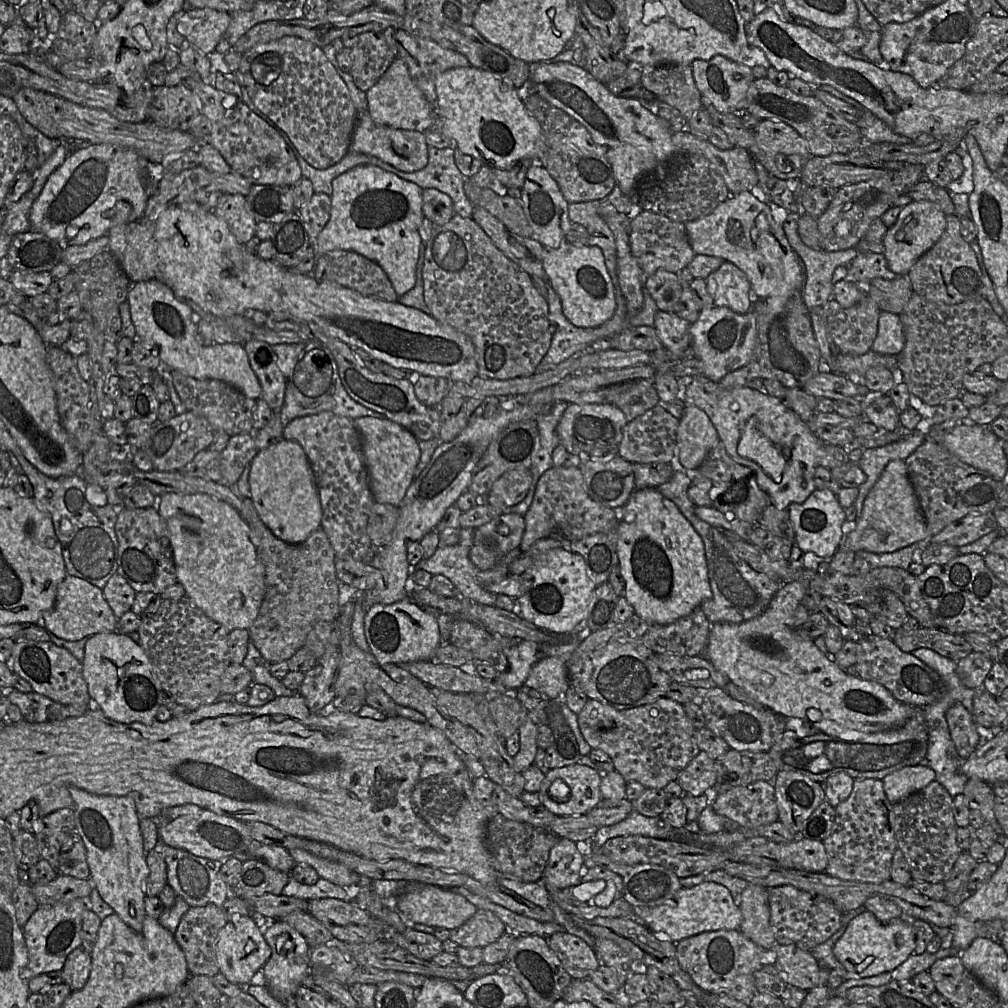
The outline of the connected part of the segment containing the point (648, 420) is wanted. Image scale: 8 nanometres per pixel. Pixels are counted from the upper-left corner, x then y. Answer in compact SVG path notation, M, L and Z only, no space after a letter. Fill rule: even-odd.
M659 403L627 423L618 445L618 455L630 463L674 463L678 425L679 420L666 410L663 403Z

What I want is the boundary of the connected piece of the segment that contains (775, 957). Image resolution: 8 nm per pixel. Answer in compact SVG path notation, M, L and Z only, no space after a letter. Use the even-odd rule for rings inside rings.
M776 943L767 952L767 962L774 965L788 986L808 991L818 984L819 964L810 951Z

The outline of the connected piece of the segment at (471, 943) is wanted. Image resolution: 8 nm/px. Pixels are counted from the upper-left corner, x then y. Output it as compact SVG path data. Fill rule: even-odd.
M477 909L476 913L461 926L450 930L450 940L464 948L484 948L497 941L507 927L491 911Z

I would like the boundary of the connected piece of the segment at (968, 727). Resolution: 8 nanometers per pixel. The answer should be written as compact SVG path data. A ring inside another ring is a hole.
M957 702L947 710L946 720L958 755L968 759L981 745L981 732L972 714Z

